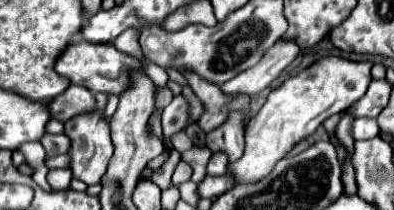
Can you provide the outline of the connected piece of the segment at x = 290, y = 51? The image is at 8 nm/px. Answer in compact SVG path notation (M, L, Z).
M278 42L260 58L256 66L244 70L242 74L226 82L222 86L222 92L226 96L258 94L264 88L268 88L298 54L300 54L300 48L294 42Z

